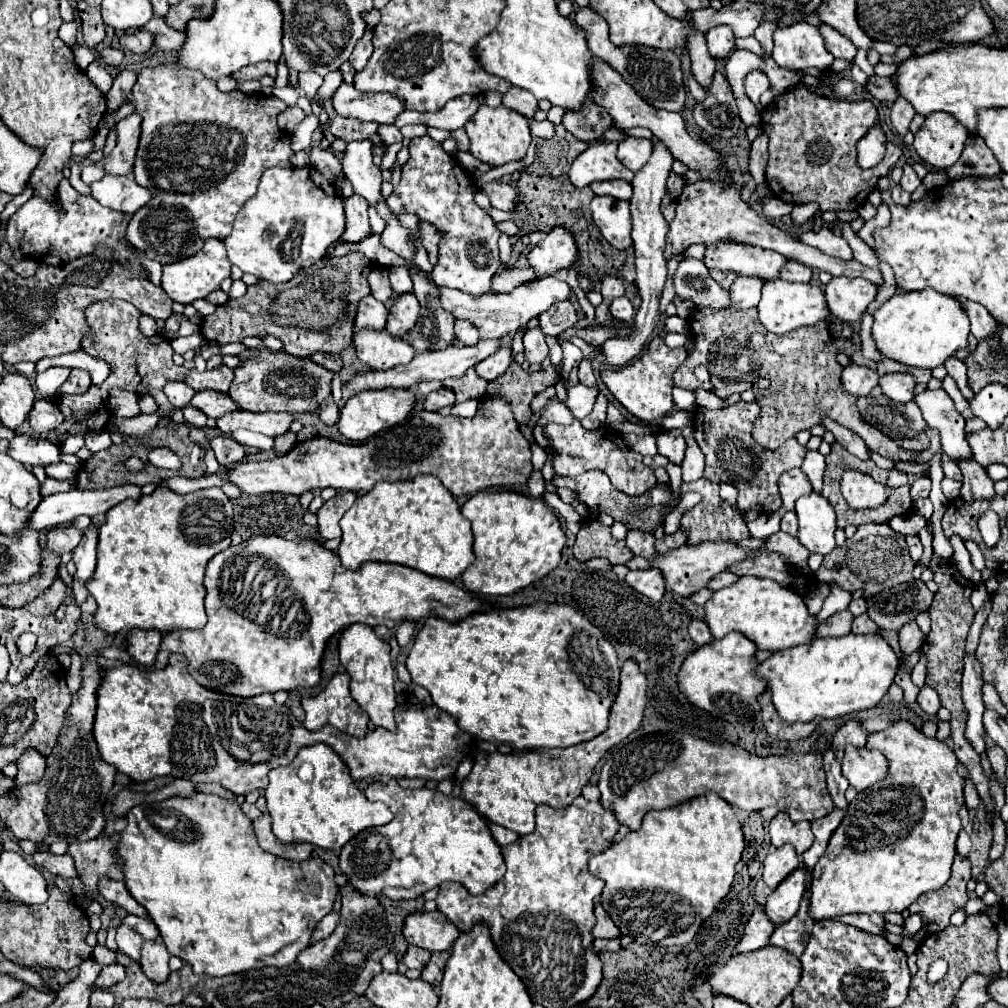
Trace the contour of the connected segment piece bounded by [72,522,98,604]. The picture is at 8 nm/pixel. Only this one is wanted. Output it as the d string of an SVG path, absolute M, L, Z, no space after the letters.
M92 522L84 534L80 544L72 552L72 560L76 562L76 574L74 574L74 596L76 604L84 602L88 598L86 590L86 580L92 576L96 568L96 536L98 536L98 526Z

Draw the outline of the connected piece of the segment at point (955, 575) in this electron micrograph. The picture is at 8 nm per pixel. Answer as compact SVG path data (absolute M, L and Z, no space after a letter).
M946 562L940 566L938 572L934 572L934 582L938 584L938 592L934 594L932 606L930 606L930 620L932 620L932 630L924 642L924 654L928 658L928 676L926 684L932 686L944 708L952 712L950 724L952 724L952 734L950 734L950 744L954 748L954 754L958 760L968 768L968 776L974 782L980 798L986 802L988 810L988 820L992 822L992 812L994 812L994 802L990 800L988 792L988 778L982 772L980 766L980 756L974 752L974 748L964 740L964 730L966 730L966 708L962 704L962 690L960 690L960 680L964 672L964 646L966 646L966 636L974 620L974 608L970 604L970 594L974 590L974 584L960 574L954 562Z

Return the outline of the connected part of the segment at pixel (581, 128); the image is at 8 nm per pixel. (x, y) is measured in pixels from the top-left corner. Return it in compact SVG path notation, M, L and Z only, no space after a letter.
M586 104L582 112L566 112L562 126L582 142L598 142L614 126L612 116L598 104Z

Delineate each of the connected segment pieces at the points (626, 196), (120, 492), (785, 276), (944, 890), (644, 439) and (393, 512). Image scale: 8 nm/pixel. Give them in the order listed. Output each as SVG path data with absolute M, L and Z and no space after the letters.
M610 180L610 182L594 182L590 184L592 192L598 194L598 196L604 196L604 194L610 194L614 198L620 198L620 200L630 200L632 196L632 186L624 180Z
M124 484L124 486L116 486L116 488L106 488L106 490L80 490L74 488L70 492L62 492L62 494L52 494L52 496L44 496L42 502L38 504L38 508L34 510L34 516L30 518L30 528L34 530L42 530L46 526L60 526L70 522L74 516L86 514L86 516L96 516L96 514L106 514L110 508L114 508L116 504L120 504L122 500L138 500L142 496L142 488L136 484Z
M788 260L780 272L780 278L786 282L810 282L812 280L812 270L804 264L798 264L794 260Z
M956 854L954 866L952 866L952 876L950 880L940 888L932 892L924 892L912 906L910 912L922 914L924 924L922 928L930 934L944 930L950 924L950 916L962 908L968 900L966 894L966 884L972 878L970 874L970 860L966 856Z
M626 434L624 436L624 442L634 450L634 452L640 452L642 456L656 456L658 450L656 450L656 438L654 436L636 436L636 434Z
M416 476L406 482L378 482L370 492L356 498L354 506L340 520L342 528L342 544L338 548L338 556L342 566L348 570L356 570L362 562L392 562L410 566L428 576L454 580L460 576L474 560L472 552L472 526L462 516L456 498L448 492L448 488L434 476Z

